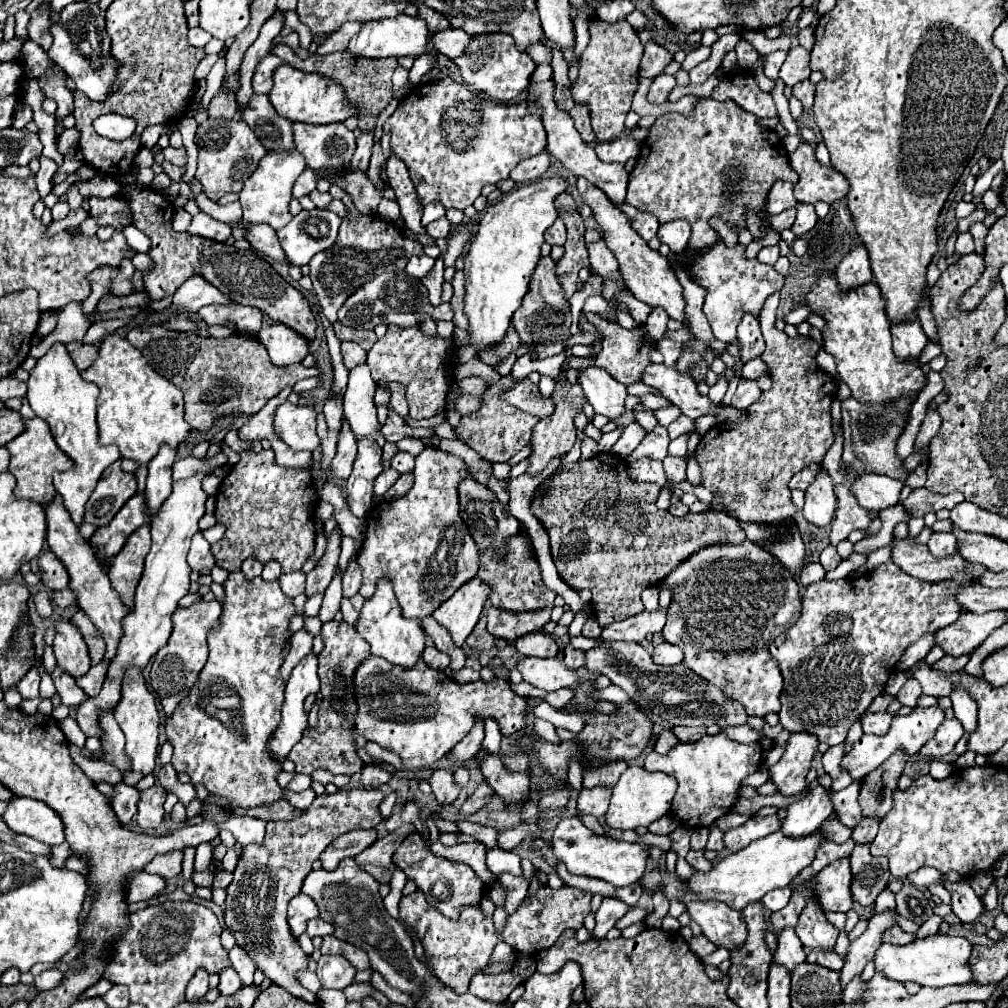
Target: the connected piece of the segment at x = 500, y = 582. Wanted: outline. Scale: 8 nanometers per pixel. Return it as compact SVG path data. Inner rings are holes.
M521 534L513 536L507 542L507 554L505 558L497 558L493 554L493 550L487 550L481 554L481 566L477 576L489 584L491 594L489 594L489 602L499 608L499 610L507 610L507 612L535 612L535 610L545 610L545 608L553 608L553 600L555 600L555 592L549 590L543 580L541 580L541 570L537 560L531 556L531 550L525 546L525 540Z

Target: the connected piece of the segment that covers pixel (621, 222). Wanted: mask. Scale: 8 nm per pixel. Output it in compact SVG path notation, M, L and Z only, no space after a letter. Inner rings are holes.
M577 178L577 190L579 190L579 196L583 198L583 202L589 204L597 224L601 226L603 240L605 240L607 248L615 254L615 258L619 262L621 276L623 276L627 288L635 294L635 298L639 298L641 302L645 302L649 306L661 306L667 310L667 314L671 318L685 322L683 320L683 314L685 314L683 288L681 288L679 280L675 278L675 274L667 272L667 258L661 256L657 250L649 248L649 244L641 236L637 236L627 214L621 212L609 198L605 198L605 194L601 190L597 190L597 186L593 186L585 178Z

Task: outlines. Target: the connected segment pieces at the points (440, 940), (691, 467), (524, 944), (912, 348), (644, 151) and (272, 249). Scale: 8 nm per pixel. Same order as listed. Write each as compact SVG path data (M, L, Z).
M415 890L409 896L401 898L399 904L399 918L407 926L411 926L417 934L417 938L423 944L425 958L435 970L435 976L449 988L453 988L457 994L465 994L469 980L475 976L477 970L481 970L495 944L497 944L497 934L493 928L491 918L485 918L481 908L461 908L461 918L459 920L449 920L443 914L439 914L435 908L431 908L425 900L425 894L421 890Z
M693 455L689 457L686 474L687 474L687 480L691 484L700 485L700 482L702 481L701 470Z
M549 886L539 888L535 896L523 900L519 910L507 918L507 924L503 928L503 940L511 944L513 950L535 956L537 952L553 946L565 930L583 928L583 920L591 912L591 898L591 892L583 892L571 886L563 886L561 890L551 890Z
M909 320L901 324L891 324L893 334L893 352L899 360L917 358L927 344L927 336L919 324L919 320Z
M699 98L689 118L681 114L663 114L651 126L645 144L647 146L641 144L625 200L631 206L637 206L641 212L657 214L659 224L687 220L691 224L687 250L693 250L693 254L697 254L697 250L707 250L713 246L713 242L717 242L717 238L721 238L719 232L709 224L713 216L721 218L733 232L739 234L741 230L747 230L747 210L753 210L759 218L765 214L765 198L769 196L773 182L797 182L797 172L789 166L789 156L779 134L761 126L753 114L741 110L741 106L737 106L733 100L717 102L713 98Z
M241 222L243 228L247 228L247 240L251 242L251 246L257 250L257 252L263 252L265 256L271 256L275 262L283 264L287 262L285 258L285 252L281 250L281 244L277 242L277 232L271 228L271 226L265 226L265 224L259 224L259 226L247 226L245 222Z

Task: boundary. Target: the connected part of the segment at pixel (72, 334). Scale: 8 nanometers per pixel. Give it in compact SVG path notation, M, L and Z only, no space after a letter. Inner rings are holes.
M73 302L69 306L65 306L61 310L61 314L57 316L57 328L45 336L39 344L35 344L31 348L31 356L37 360L43 356L43 352L47 352L55 342L63 342L63 344L69 344L73 340L83 340L87 328L91 324L83 318L83 310L81 310L81 304L79 302Z

